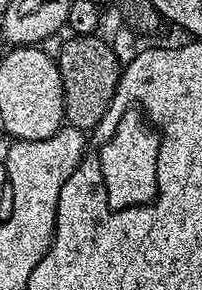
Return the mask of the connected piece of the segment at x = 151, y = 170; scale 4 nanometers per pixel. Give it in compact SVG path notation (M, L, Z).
M128 109L115 122L114 135L108 142L101 144L98 159L100 183L106 206L111 212L138 209L157 198L159 141L158 133L139 110Z

